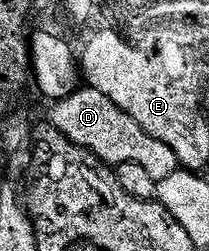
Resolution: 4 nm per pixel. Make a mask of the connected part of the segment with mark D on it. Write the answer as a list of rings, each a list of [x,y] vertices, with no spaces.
[[[84,86],[64,100],[52,102],[49,108],[51,126],[57,128],[60,135],[73,141],[81,149],[96,155],[103,163],[141,165],[149,172],[149,177],[157,181],[180,170],[177,153],[173,153],[173,149],[165,145],[165,141],[157,141],[157,137],[145,133],[145,129],[141,129],[141,125],[137,125],[137,121],[133,121],[129,113],[113,105],[113,101],[105,97],[105,93],[97,93],[92,87]]]

